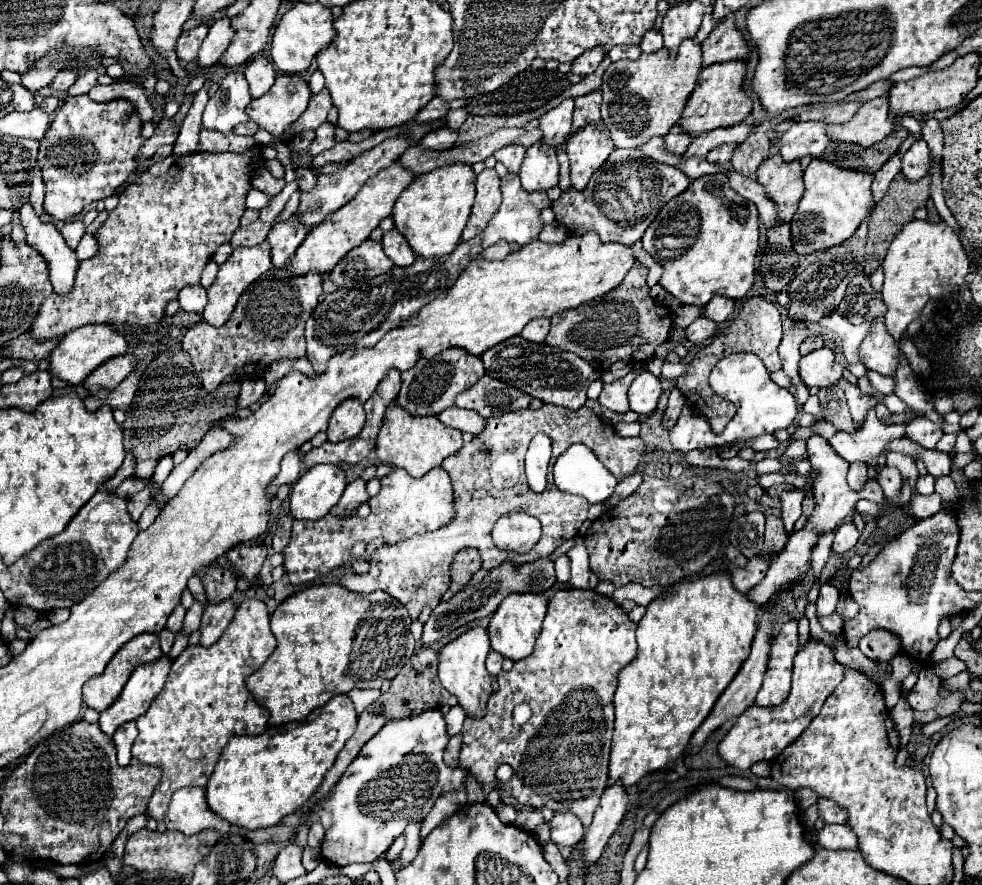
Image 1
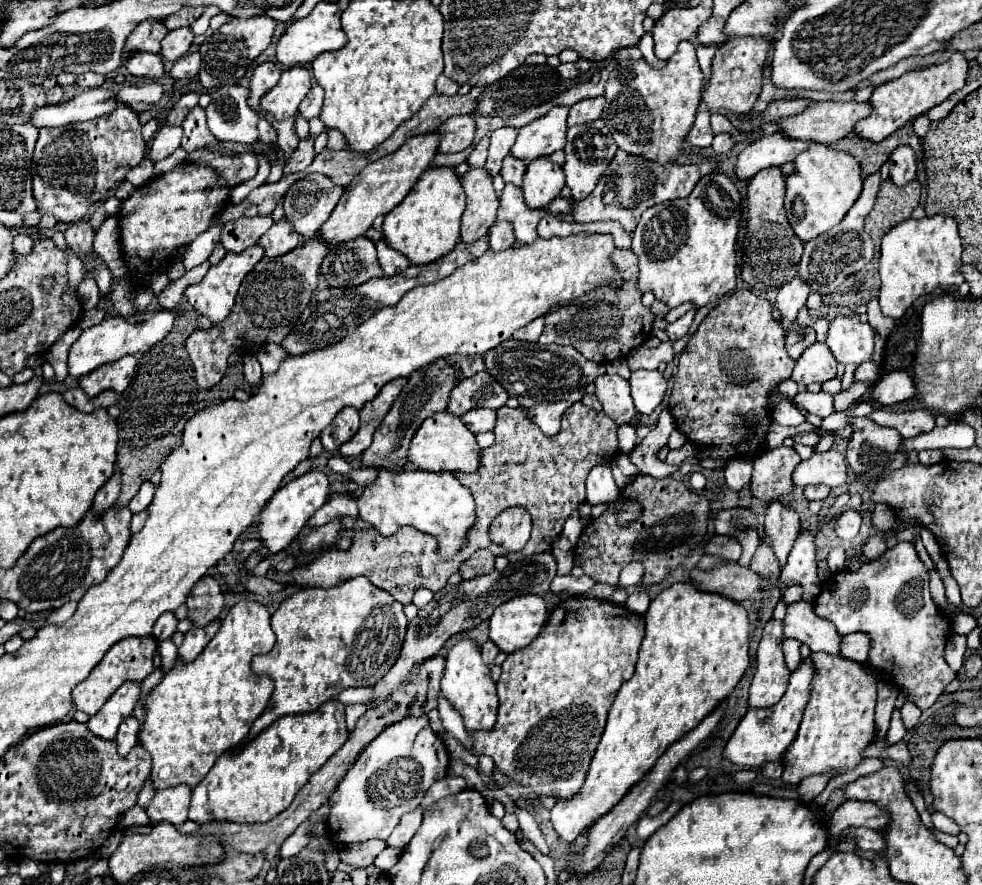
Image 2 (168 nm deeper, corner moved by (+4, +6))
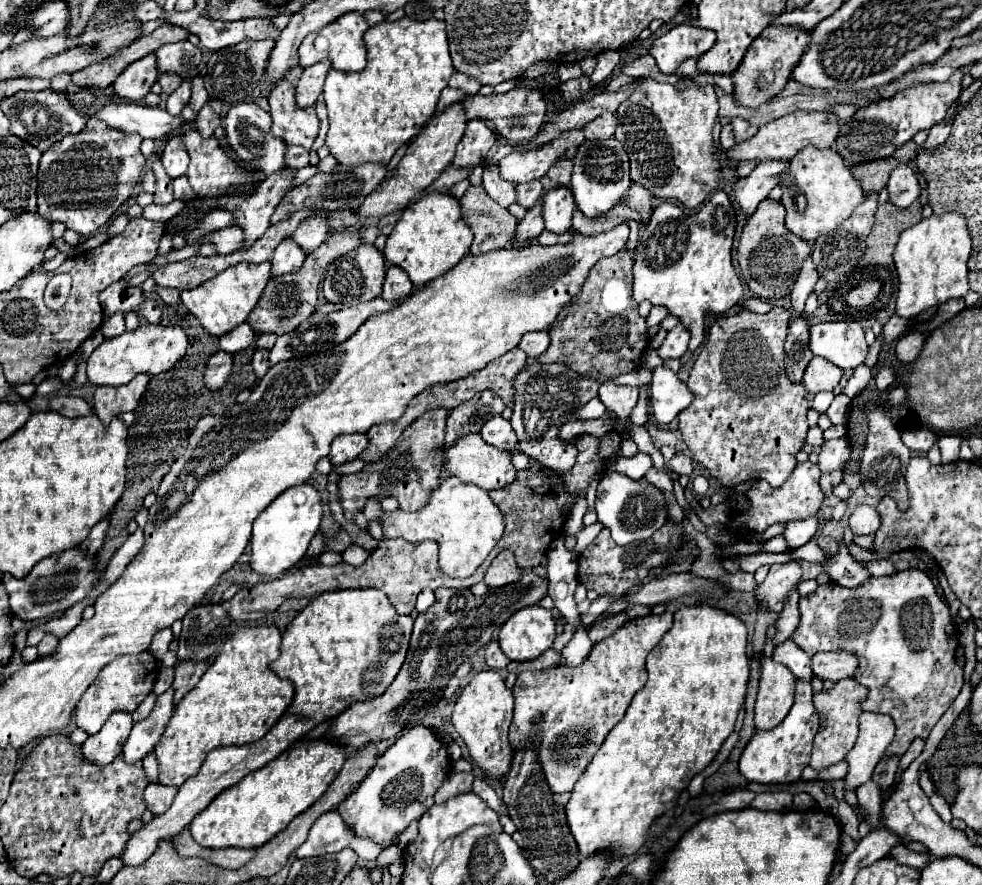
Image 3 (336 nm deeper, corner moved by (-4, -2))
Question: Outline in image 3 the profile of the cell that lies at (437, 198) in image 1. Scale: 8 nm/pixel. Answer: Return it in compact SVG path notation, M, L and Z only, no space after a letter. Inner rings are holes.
M435 192L423 196L403 212L401 220L395 224L393 232L387 238L383 256L389 264L403 268L413 286L421 288L433 278L451 270L467 254L471 242L473 232L461 218L459 200L449 194Z

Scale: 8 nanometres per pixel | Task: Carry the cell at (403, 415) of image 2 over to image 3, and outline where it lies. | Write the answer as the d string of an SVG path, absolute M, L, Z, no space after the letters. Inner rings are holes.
M445 408L429 410L401 434L393 450L389 450L389 454L383 456L385 460L381 458L377 462L371 462L357 474L341 474L337 486L339 486L339 498L341 498L345 518L353 522L355 514L365 508L365 502L369 498L377 498L381 502L387 496L379 492L389 490L389 488L391 488L391 498L399 502L401 510L405 512L421 510L421 506L429 502L429 494L433 494L433 490L439 486L439 474L443 468L439 450L443 446L445 420L447 420Z

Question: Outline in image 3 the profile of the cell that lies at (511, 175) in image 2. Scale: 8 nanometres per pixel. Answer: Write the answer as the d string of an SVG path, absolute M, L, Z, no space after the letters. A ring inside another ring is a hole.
M541 180L535 182L527 182L527 184L519 184L517 186L517 204L523 206L525 210L529 210L543 194L543 186Z

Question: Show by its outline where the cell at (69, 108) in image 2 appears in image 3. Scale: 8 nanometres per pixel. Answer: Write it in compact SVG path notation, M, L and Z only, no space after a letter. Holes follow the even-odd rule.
M105 104L97 112L97 118L107 122L111 128L127 134L135 132L141 138L151 140L165 138L183 126L183 118L169 116L167 110L147 104Z

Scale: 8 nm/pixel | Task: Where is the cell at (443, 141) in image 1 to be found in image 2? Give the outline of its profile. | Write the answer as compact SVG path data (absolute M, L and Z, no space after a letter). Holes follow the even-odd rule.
M457 116L445 120L439 130L439 152L459 152L473 142L475 122L469 116Z

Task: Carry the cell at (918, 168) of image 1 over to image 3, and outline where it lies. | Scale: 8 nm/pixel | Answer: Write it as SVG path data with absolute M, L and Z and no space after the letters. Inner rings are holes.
M901 164L891 172L889 182L887 182L887 190L889 190L889 202L895 204L897 208L911 206L921 194L917 176L907 164Z

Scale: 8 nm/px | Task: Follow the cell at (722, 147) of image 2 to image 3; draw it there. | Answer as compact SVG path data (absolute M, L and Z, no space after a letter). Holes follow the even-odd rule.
M733 118L733 130L735 130L735 140L737 142L745 142L745 140L749 140L751 136L755 136L755 132L757 132L757 126L753 126L753 124L749 124L747 120L743 120L743 118Z

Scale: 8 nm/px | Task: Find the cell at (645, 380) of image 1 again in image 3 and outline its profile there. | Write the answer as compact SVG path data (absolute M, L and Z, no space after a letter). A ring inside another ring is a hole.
M659 366L653 370L653 380L649 384L649 390L651 390L651 400L649 400L651 410L659 424L673 422L677 414L693 402L693 392L667 366Z

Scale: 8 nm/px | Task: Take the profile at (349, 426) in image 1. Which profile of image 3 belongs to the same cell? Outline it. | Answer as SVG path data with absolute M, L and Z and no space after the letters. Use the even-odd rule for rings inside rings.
M339 434L331 444L329 460L331 460L331 464L339 466L339 464L355 460L365 448L367 448L365 434Z

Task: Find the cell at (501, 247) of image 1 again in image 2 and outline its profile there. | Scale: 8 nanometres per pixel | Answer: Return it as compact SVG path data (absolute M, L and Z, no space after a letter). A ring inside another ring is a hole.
M495 222L495 226L489 230L489 248L493 252L511 248L515 244L515 236L509 222Z

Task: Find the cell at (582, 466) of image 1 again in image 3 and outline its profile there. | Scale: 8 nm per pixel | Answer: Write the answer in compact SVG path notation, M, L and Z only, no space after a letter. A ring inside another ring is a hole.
M609 472L603 476L597 488L597 502L595 502L597 518L599 522L611 530L611 538L617 544L629 544L637 540L651 538L653 532L657 532L667 522L667 508L665 498L657 486L641 480L631 480L623 474Z

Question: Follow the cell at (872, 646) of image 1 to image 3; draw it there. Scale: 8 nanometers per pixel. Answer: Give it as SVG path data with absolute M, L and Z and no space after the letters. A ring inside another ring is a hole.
M825 652L811 658L813 676L819 680L839 682L843 678L853 678L857 670L857 658L849 652Z

